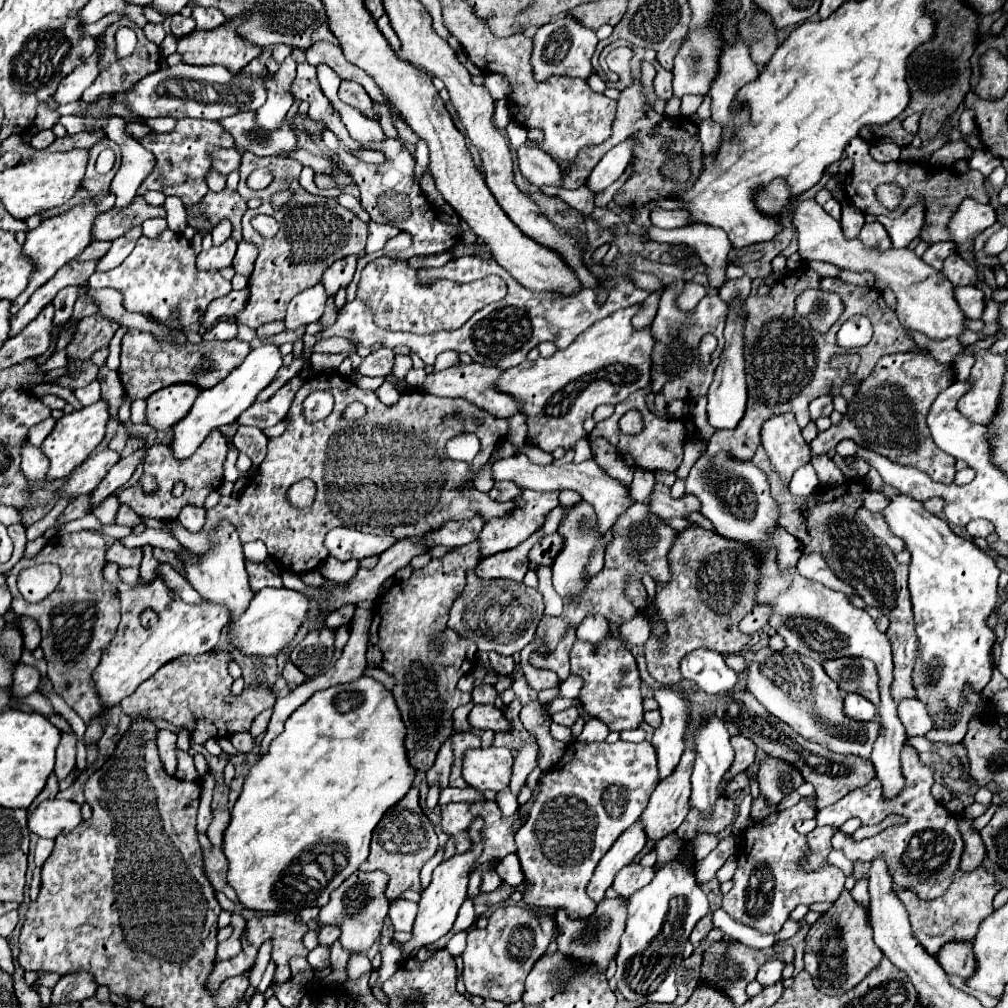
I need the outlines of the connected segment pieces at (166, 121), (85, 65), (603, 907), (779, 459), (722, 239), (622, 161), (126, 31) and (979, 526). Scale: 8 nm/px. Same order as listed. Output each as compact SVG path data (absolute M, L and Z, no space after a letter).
M172 117L148 118L148 120L146 120L146 125L157 133L164 133L173 130L176 120L176 118Z
M96 38L96 50L92 52L92 56L88 56L78 68L74 68L58 86L54 98L58 104L68 104L74 100L80 100L82 92L98 78L100 68L100 48L102 48L102 38Z
M616 898L616 900L604 900L598 904L598 910L594 912L594 918L590 922L574 922L572 918L566 918L562 910L558 910L558 950L562 954L570 954L570 958L580 962L594 962L600 970L608 968L608 962L618 952L618 942L622 936L622 930L626 926L626 906L628 900Z
M780 414L764 422L762 446L784 482L790 482L792 474L810 462L810 446L802 438L800 426L792 414Z
M690 224L674 230L662 230L656 226L646 228L646 234L654 242L666 242L666 244L688 244L692 246L702 264L708 268L708 284L712 288L722 288L726 278L726 266L728 266L728 252L730 252L730 240L724 230L712 228L706 224Z
M632 138L624 144L618 144L614 146L598 164L596 168L592 170L590 178L588 178L588 188L592 192L602 192L604 188L608 188L610 184L614 184L622 174L624 174L624 168L628 166L630 162L630 152L632 152Z
M120 28L118 34L115 36L116 54L118 56L129 56L133 53L137 44L137 36L134 34L134 30L130 28Z
M972 520L968 526L966 526L968 534L972 538L986 538L988 534L994 532L994 526L988 522L988 520Z

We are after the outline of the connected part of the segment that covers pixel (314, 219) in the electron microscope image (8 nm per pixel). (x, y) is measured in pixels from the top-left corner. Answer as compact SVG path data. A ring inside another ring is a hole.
M288 174L286 182L280 188L292 188L296 192L294 200L286 204L282 210L274 212L268 204L268 188L254 192L256 198L262 200L260 208L248 210L242 218L242 234L244 240L258 246L260 256L256 260L254 272L250 276L250 300L242 312L236 314L236 322L256 330L262 324L282 320L286 314L288 302L300 294L302 290L320 282L326 268L330 268L336 260L348 254L362 254L366 246L366 224L360 222L350 210L340 206L336 200L328 200L322 196L312 196L298 184L298 174ZM256 214L274 216L280 224L280 230L272 238L262 238L256 230L252 230L250 218Z

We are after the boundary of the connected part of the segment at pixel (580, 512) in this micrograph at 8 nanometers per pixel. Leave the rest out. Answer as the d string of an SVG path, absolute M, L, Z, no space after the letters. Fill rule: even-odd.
M578 502L576 506L572 506L568 516L566 516L566 522L562 522L562 526L558 528L558 534L564 538L564 550L554 560L552 584L554 584L554 590L562 598L564 596L576 598L576 596L580 596L584 592L584 588L588 584L588 582L582 580L584 572L588 572L588 578L592 578L604 566L604 548L606 548L606 544L604 544L604 538L598 536L594 508L586 506L586 502Z

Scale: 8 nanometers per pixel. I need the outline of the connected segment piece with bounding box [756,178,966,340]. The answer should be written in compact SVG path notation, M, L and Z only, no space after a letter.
M780 178L774 180L766 190L756 194L756 206L770 214L776 216L782 208L794 208L792 214L792 224L796 226L798 232L798 242L800 242L800 256L804 260L820 260L820 262L830 262L838 266L840 270L850 270L850 272L870 272L874 274L876 282L874 288L886 290L890 288L896 298L898 298L898 320L904 328L908 330L918 330L926 334L928 338L934 340L946 340L950 336L960 336L964 328L966 316L958 308L954 300L954 286L946 280L942 272L936 272L932 266L928 266L920 256L914 254L910 248L890 248L890 250L874 250L870 246L864 246L858 238L846 238L842 234L840 222L834 220L830 214L824 212L824 208L816 200L790 200L790 192L786 190L786 182Z

